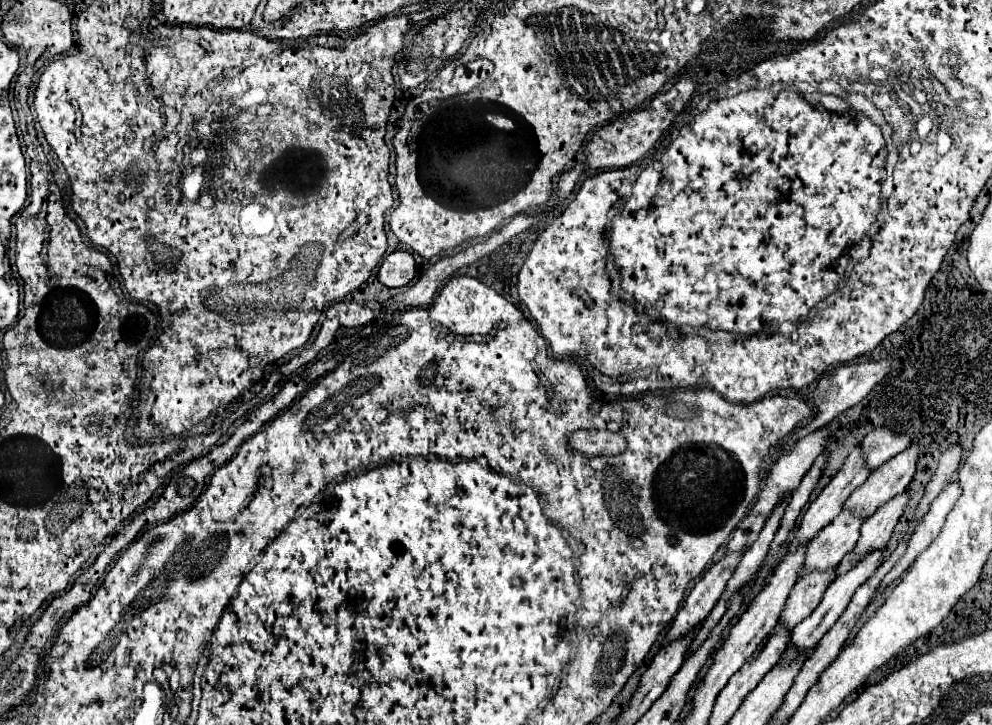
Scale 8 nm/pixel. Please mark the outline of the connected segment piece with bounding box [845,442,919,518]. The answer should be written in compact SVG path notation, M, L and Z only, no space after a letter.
M911 444L899 456L893 456L889 462L879 466L871 476L847 498L845 508L859 512L861 516L871 516L879 506L883 506L893 496L907 490L909 482L917 472L919 444Z

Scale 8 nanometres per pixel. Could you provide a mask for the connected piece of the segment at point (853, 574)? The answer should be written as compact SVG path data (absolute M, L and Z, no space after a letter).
M885 548L873 550L873 552L869 552L867 556L863 556L863 558L857 562L857 566L851 568L851 572L839 576L839 578L831 584L831 588L827 588L827 592L825 592L825 596L823 596L819 608L815 608L815 612L813 612L811 616L807 616L807 620L803 620L801 624L795 626L795 640L791 640L791 648L787 648L787 652L791 652L791 650L795 652L795 648L807 648L807 644L815 644L815 640L821 640L823 634L839 620L839 616L843 614L843 610L845 610L847 604L851 602L855 590L857 590L861 584L865 584L865 582L875 574L875 570L881 566L883 556L885 556Z

